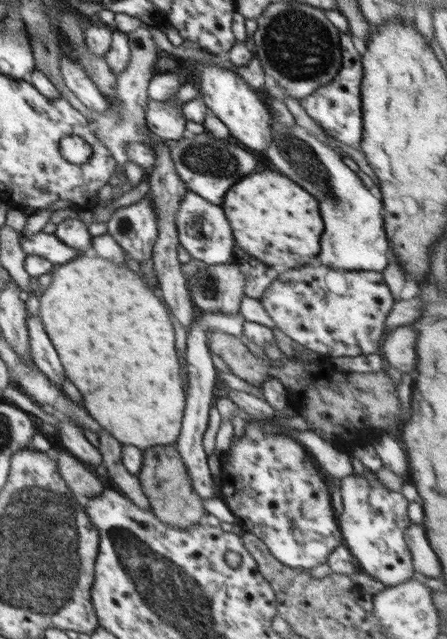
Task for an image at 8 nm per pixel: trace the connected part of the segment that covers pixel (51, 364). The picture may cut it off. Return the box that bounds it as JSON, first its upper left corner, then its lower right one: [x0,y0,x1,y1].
[27,314,66,392]

